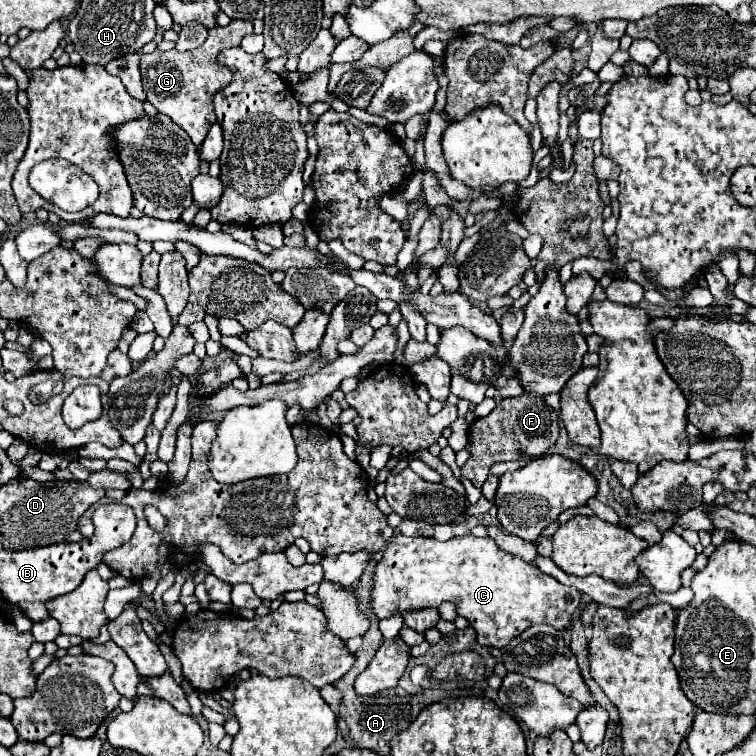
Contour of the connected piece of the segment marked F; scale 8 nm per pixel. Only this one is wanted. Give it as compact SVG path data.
M530 394L504 398L496 404L496 408L486 418L478 418L470 426L472 458L468 458L468 462L460 468L462 476L468 478L476 488L480 488L492 464L506 460L538 458L556 444L558 434L560 434L558 414L542 398L534 398Z

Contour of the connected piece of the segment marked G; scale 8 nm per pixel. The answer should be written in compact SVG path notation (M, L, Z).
M232 20L228 26L210 28L208 40L194 50L188 50L188 52L156 50L152 54L142 54L142 58L140 58L142 82L144 82L144 92L148 96L148 102L152 102L160 114L166 114L182 130L186 130L198 148L202 146L202 140L206 138L208 128L214 124L212 98L216 92L220 92L224 86L228 86L230 78L232 78L230 70L220 66L216 58L222 50L240 46L240 40L248 34L252 34L252 22Z

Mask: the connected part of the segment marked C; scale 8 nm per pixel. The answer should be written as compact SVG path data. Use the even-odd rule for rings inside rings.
M402 534L394 536L374 572L370 610L376 614L376 618L388 618L396 610L406 612L426 606L436 608L446 600L456 604L458 616L466 618L470 626L478 632L480 646L504 648L512 638L516 638L526 628L536 624L548 624L556 630L568 630L572 626L572 616L582 602L582 594L542 574L534 564L528 564L518 556L498 550L498 546L494 546L494 540L488 536L476 538L472 534L466 534L466 536L454 536L446 542L434 538L422 538L422 536L416 538L408 538Z

